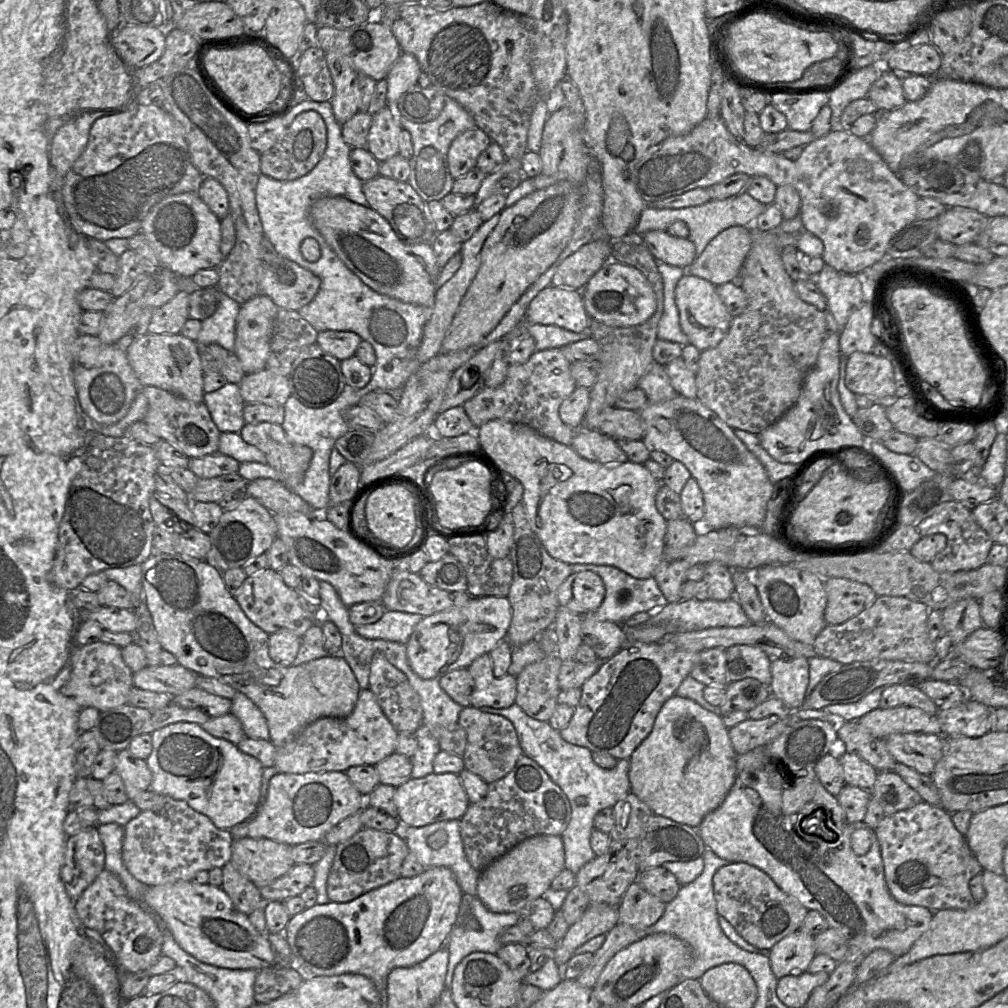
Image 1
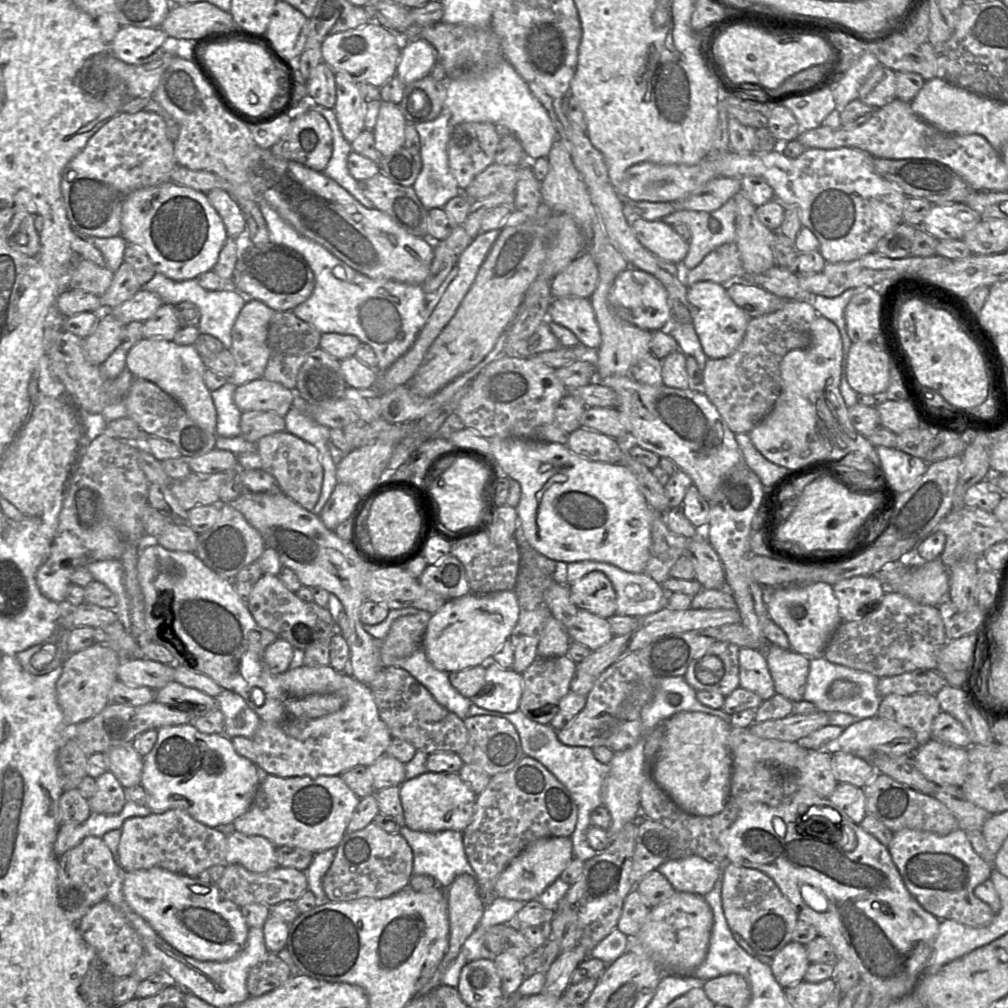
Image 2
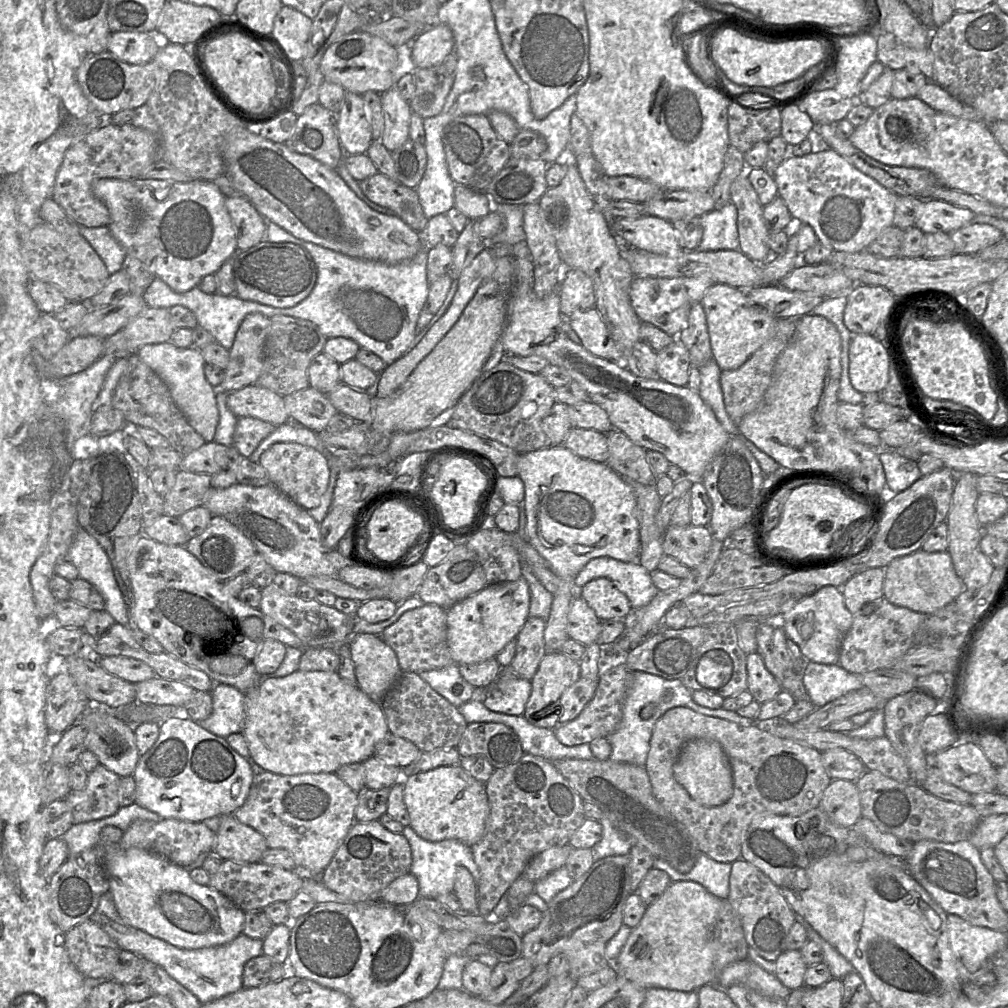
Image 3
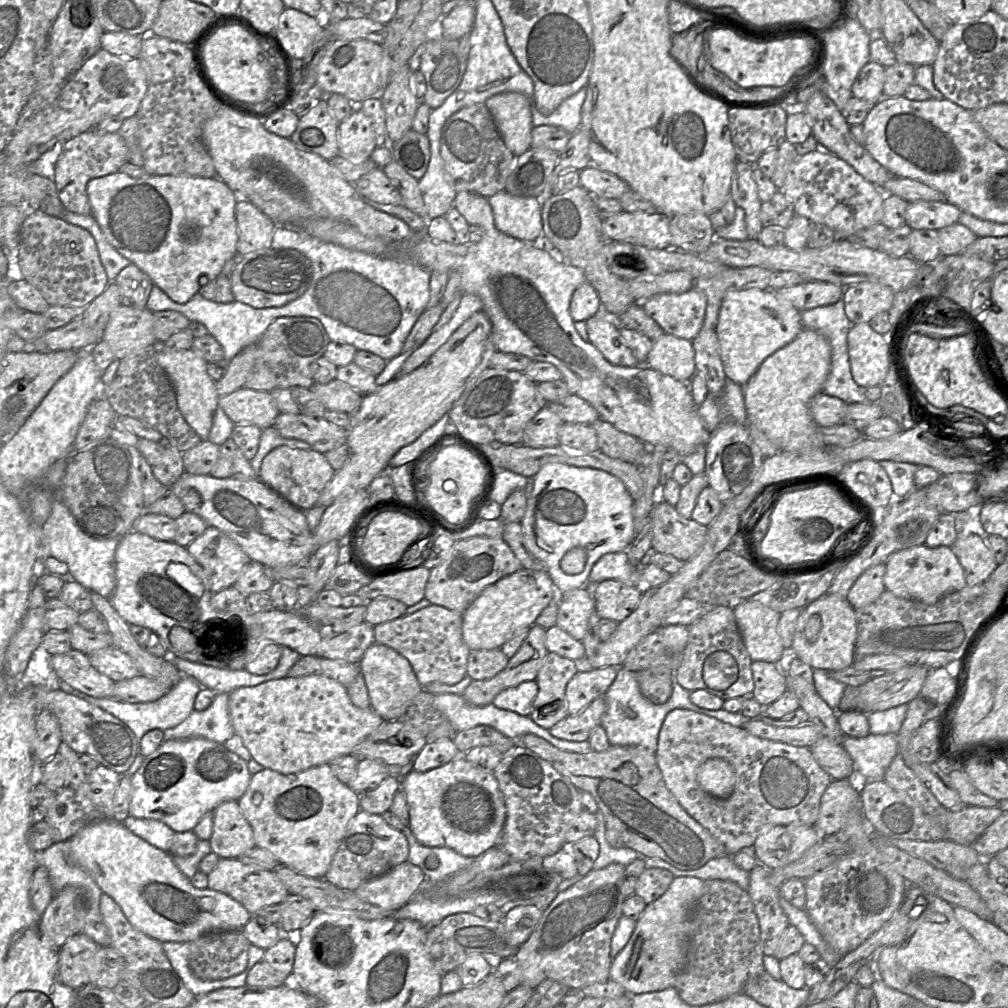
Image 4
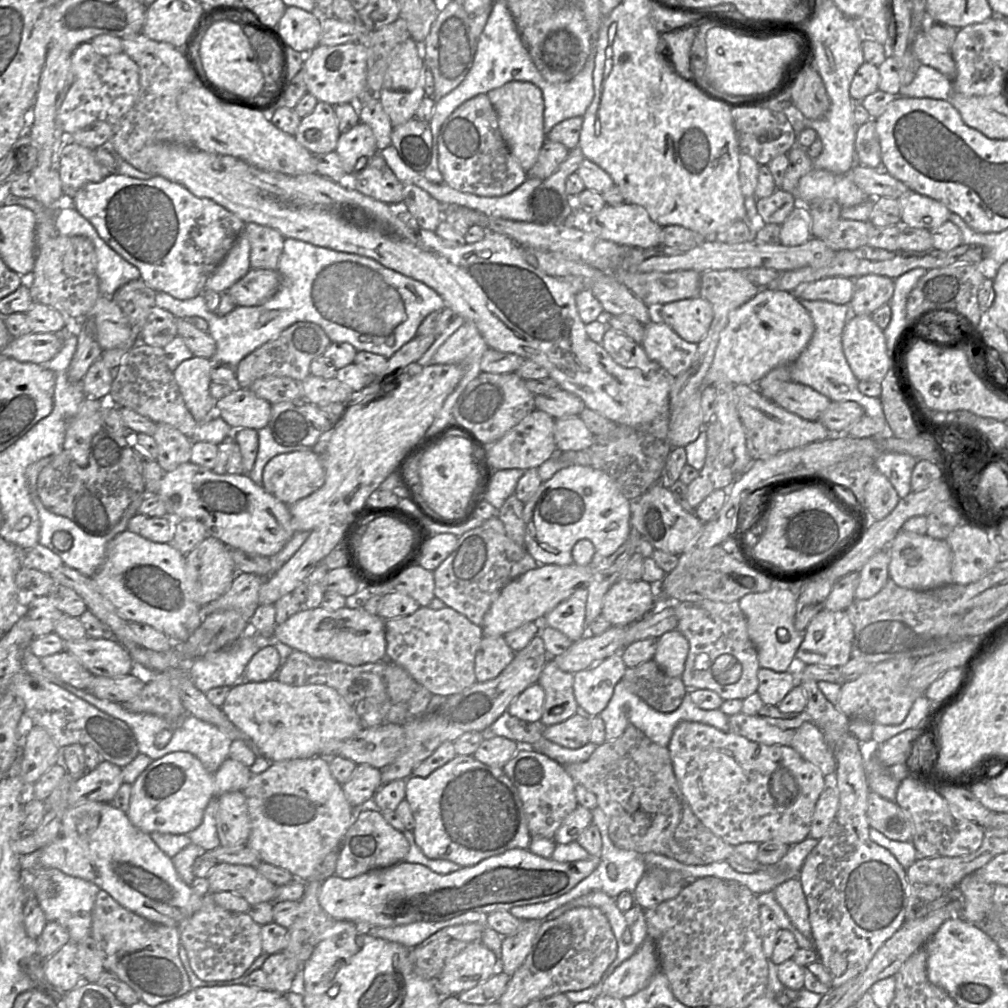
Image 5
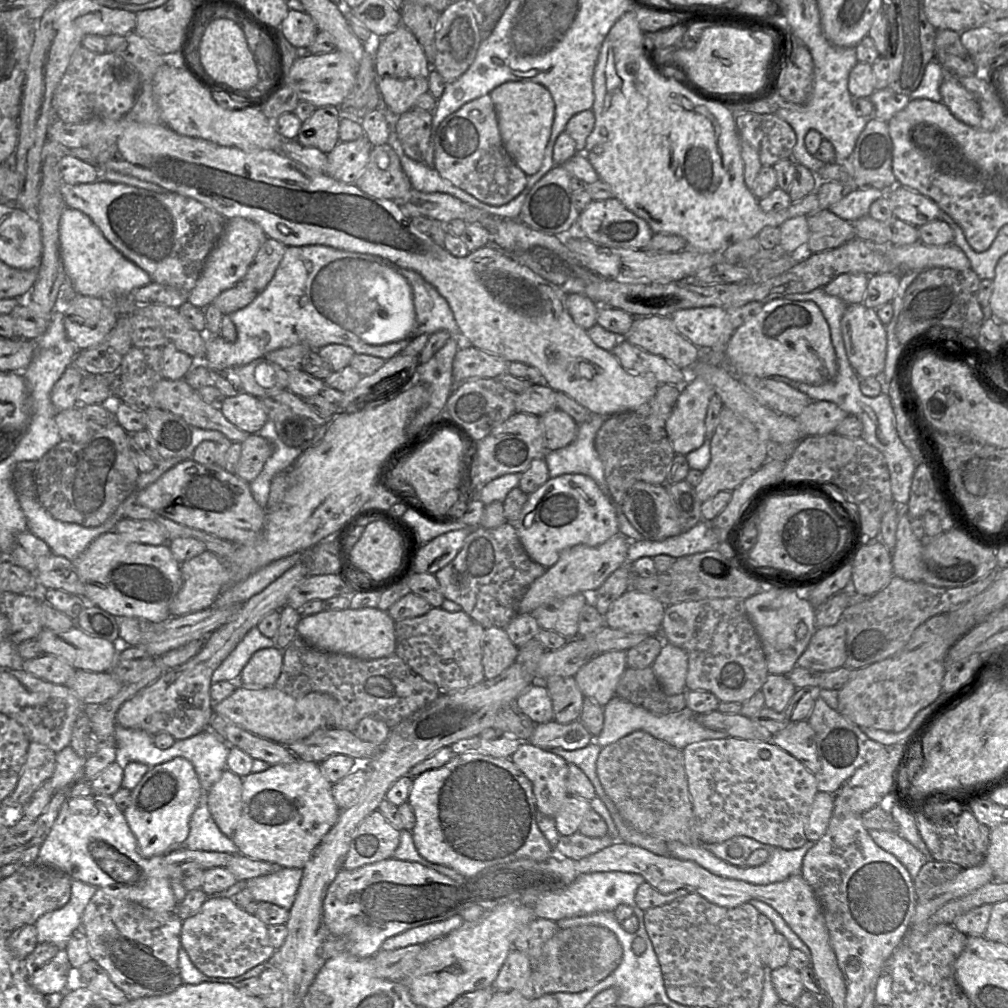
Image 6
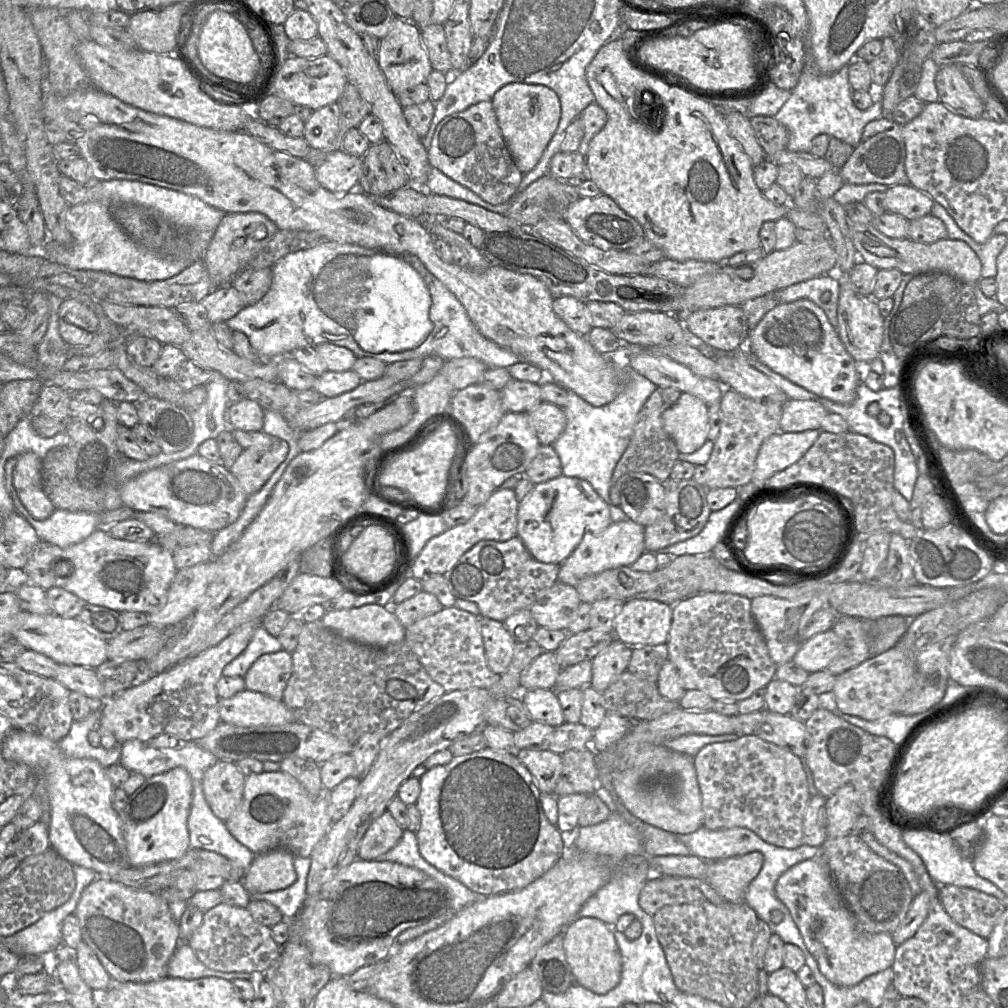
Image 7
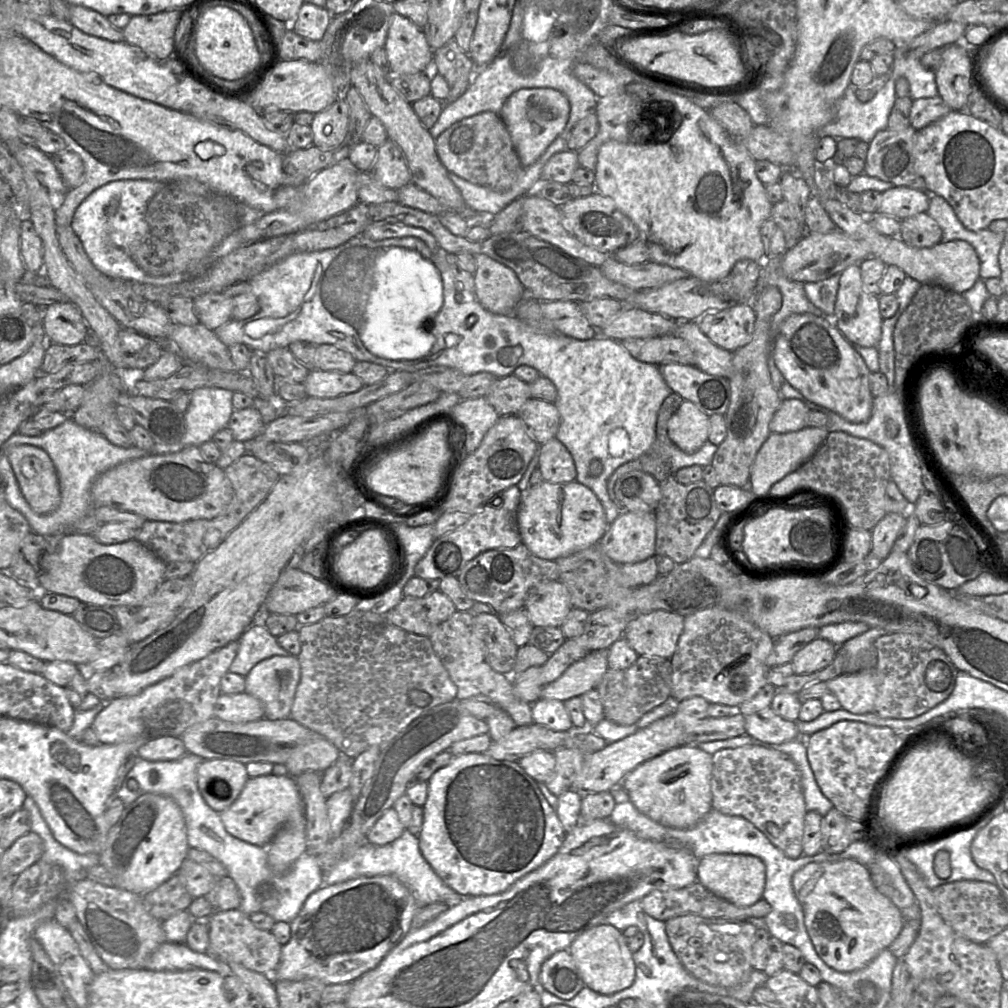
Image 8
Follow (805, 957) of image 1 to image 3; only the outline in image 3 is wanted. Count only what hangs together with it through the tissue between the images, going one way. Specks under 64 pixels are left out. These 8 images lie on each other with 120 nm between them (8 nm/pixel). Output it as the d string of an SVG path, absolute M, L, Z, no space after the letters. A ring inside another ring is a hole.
M785 950L775 961L775 976L790 991L805 986L804 978L808 965L800 950Z

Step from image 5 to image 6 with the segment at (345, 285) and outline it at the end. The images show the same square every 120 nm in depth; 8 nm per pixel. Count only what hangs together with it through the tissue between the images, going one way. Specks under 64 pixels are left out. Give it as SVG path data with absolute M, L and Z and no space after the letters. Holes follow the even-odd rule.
M324 245L288 246L270 283L261 292L258 292L255 299L247 306L228 314L236 328L236 340L228 342L220 335L208 336L204 358L201 361L212 371L232 370L237 366L248 364L257 358L263 357L272 350L298 343L306 344L311 349L320 349L327 344L342 344L351 347L356 353L388 360L401 353L417 337L416 332L421 325L426 325L426 316L429 316L426 313L430 310L427 308L429 294L425 293L422 285L418 284L415 288L415 284L411 283L410 286L409 279L401 275L401 269L404 268L397 266L388 259L368 253L349 252Z

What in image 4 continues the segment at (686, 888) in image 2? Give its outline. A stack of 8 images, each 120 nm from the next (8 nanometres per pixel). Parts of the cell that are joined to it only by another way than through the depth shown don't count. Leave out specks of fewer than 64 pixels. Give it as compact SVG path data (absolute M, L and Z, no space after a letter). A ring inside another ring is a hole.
M731 856L710 859L701 868L695 870L679 870L660 858L645 858L646 868L663 868L674 877L696 877L707 880L729 880L735 882L742 889L748 890L749 872L737 866Z

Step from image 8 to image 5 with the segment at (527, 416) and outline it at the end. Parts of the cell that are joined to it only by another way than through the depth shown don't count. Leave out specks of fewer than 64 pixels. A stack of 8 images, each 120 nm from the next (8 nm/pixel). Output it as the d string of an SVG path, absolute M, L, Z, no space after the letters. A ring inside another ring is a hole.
M579 416L555 420L554 439L558 452L587 451L594 435Z

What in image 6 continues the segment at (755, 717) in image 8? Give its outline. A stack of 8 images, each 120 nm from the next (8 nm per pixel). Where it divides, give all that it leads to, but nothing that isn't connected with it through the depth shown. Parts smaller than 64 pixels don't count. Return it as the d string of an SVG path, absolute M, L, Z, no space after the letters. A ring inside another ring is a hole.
M807 720L791 722L772 735L770 740L799 760L811 773L816 774L819 771L816 734Z

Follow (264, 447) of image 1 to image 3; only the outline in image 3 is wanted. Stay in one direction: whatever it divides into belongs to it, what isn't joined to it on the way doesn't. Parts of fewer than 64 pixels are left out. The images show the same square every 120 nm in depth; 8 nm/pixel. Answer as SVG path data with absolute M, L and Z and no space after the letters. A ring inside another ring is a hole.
M277 442L260 455L259 463L267 470L270 483L298 505L305 509L319 506L330 476L326 453L297 442Z

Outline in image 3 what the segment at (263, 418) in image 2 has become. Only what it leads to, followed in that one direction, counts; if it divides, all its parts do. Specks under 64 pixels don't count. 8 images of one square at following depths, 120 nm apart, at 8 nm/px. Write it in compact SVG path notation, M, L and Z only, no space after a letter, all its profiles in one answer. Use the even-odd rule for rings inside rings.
M240 417L235 425L232 446L242 456L249 457L259 443L274 431L275 427L275 425L255 417Z

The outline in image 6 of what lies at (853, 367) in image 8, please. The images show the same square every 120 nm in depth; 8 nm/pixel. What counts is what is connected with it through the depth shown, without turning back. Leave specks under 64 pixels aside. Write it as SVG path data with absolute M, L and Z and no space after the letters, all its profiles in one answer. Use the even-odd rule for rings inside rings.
M778 298L764 303L757 314L735 329L724 353L727 367L736 376L783 376L817 386L837 375L836 354L828 323L812 301Z

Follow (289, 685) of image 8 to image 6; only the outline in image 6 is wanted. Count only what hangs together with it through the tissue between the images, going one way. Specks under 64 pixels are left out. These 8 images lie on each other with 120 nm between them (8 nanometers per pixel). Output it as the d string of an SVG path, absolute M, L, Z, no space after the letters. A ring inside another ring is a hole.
M269 647L257 650L243 668L237 683L250 688L274 686L281 673L283 650Z

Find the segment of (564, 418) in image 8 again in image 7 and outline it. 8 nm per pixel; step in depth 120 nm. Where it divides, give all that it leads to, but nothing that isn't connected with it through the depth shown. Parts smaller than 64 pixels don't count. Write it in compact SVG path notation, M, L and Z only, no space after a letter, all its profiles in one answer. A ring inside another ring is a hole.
M409 252L394 253L394 255L412 266L421 275L429 289L432 301L429 317L433 323L433 329L422 344L401 354L404 355L403 360L424 358L428 355L438 355L445 360L470 357L480 360L488 368L502 367L507 369L521 361L517 355L485 338L477 330L461 302L440 280L429 272L416 255ZM627 369L624 373L625 384L621 393L602 407L594 407L576 393L569 391L568 402L563 408L567 424L564 432L552 445L561 461L562 476L576 477L589 482L608 505L612 523L628 519L610 499L609 488L613 471L629 444L637 414L658 388L635 371Z

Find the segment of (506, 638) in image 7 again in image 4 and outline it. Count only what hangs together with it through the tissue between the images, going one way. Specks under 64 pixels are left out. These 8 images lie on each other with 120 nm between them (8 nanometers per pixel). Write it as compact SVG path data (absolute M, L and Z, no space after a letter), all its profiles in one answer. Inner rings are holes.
M500 648L490 650L471 650L467 663L467 676L472 680L487 680L502 671L509 658Z

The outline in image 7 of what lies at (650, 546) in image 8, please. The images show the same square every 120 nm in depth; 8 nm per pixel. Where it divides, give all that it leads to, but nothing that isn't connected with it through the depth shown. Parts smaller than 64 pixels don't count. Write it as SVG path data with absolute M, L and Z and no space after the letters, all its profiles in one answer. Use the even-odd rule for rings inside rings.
M626 519L611 523L600 535L586 533L571 555L559 566L557 581L575 588L577 582L590 575L622 566L631 566L645 551L645 527Z

